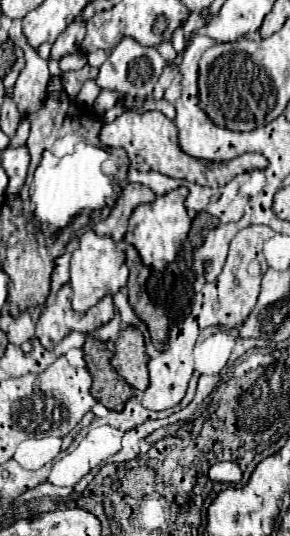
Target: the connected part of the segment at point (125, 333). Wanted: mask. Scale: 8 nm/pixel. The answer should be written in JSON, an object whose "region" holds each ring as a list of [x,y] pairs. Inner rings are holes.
{"region":[[[124,326],[114,340],[114,346],[112,366],[132,388],[144,392],[148,388],[148,356],[144,352],[142,332],[134,326]]]}

